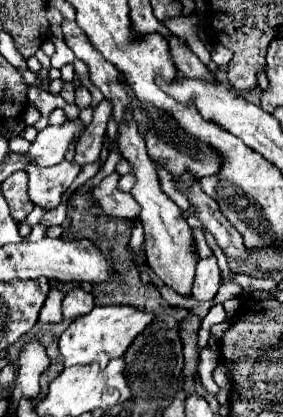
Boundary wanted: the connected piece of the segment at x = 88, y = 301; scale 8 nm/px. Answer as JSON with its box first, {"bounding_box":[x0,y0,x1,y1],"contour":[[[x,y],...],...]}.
{"bounding_box":[63,288,95,320],"contour":[[[73,288],[67,292],[63,300],[63,318],[65,320],[75,320],[79,316],[89,314],[95,308],[93,296],[81,288]]]}

